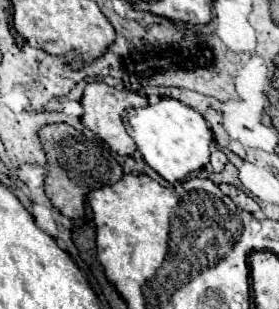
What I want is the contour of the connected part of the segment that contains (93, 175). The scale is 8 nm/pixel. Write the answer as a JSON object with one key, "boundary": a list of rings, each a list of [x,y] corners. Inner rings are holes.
{"boundary":[[[53,123],[53,125],[41,127],[39,139],[47,155],[45,193],[51,199],[53,207],[59,209],[69,219],[79,219],[83,215],[83,197],[89,191],[105,185],[113,185],[123,175],[119,163],[111,157],[109,147],[101,139],[91,141],[81,131],[65,123]]]}

